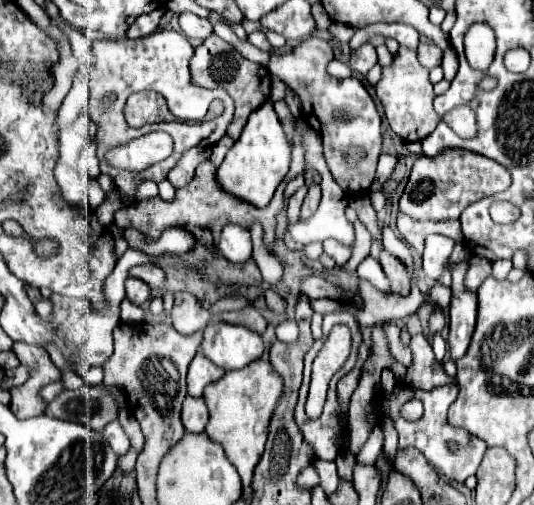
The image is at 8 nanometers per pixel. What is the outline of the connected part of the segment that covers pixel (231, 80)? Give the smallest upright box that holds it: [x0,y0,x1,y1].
[190,36,270,140]

